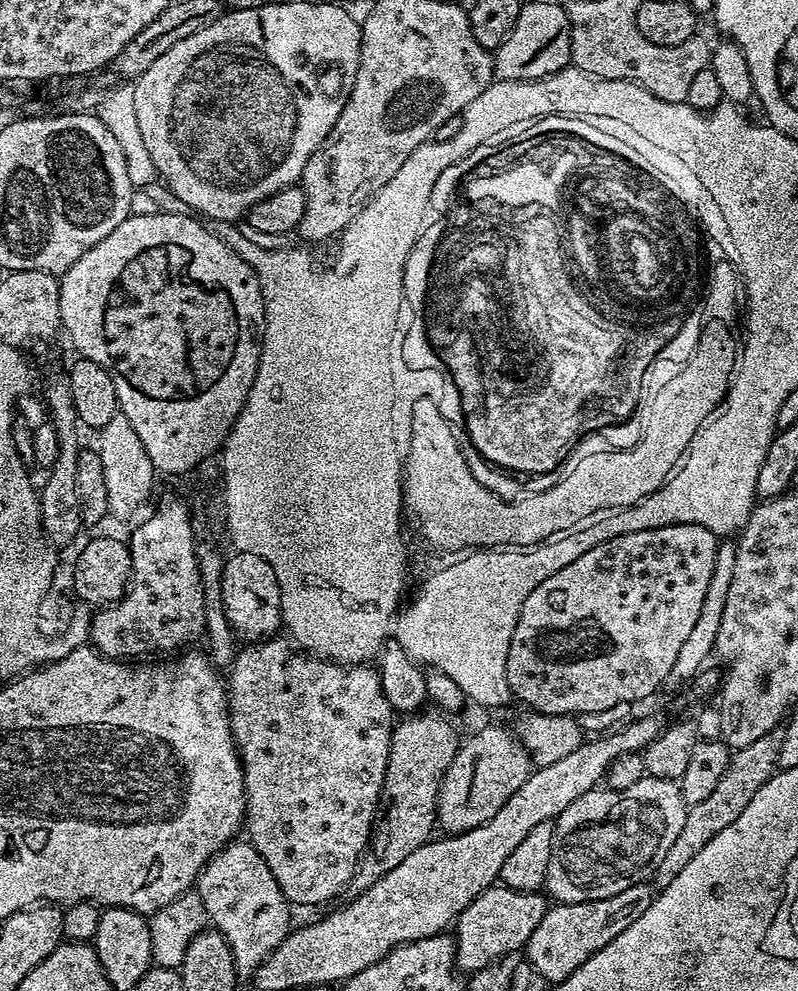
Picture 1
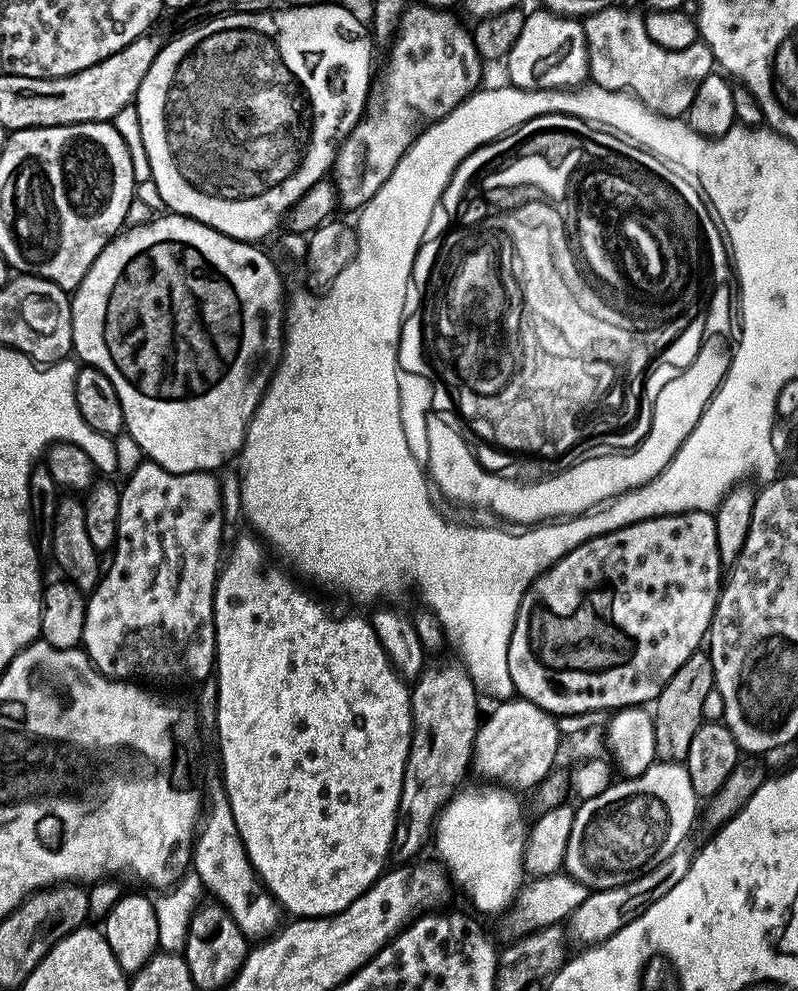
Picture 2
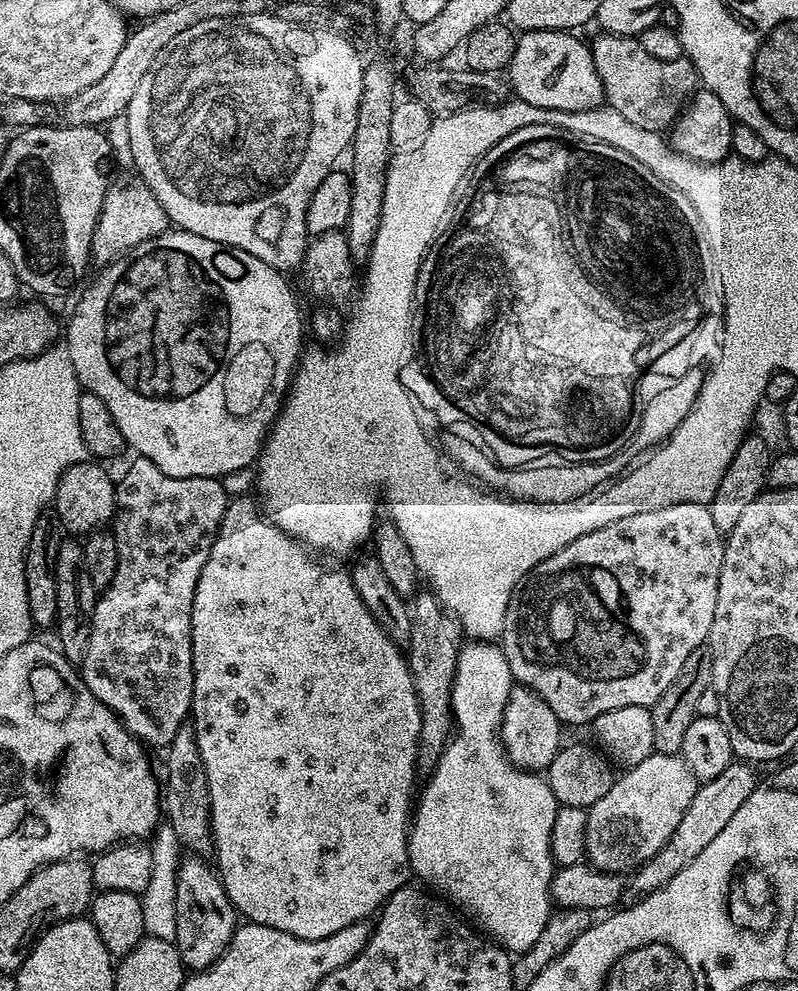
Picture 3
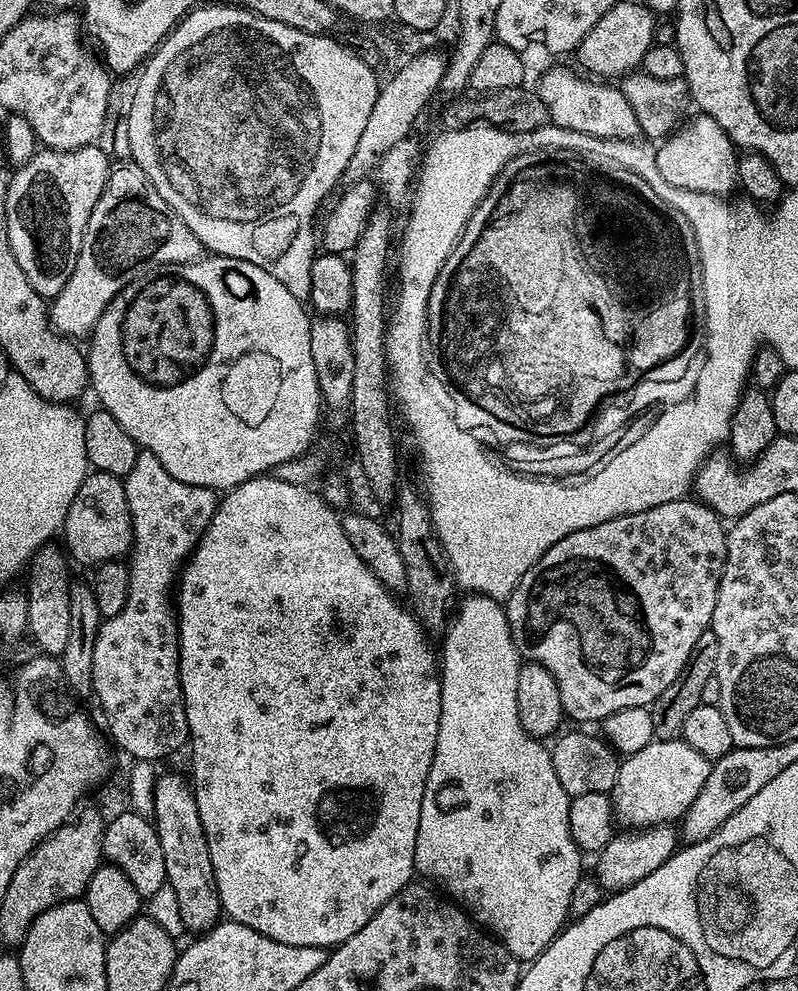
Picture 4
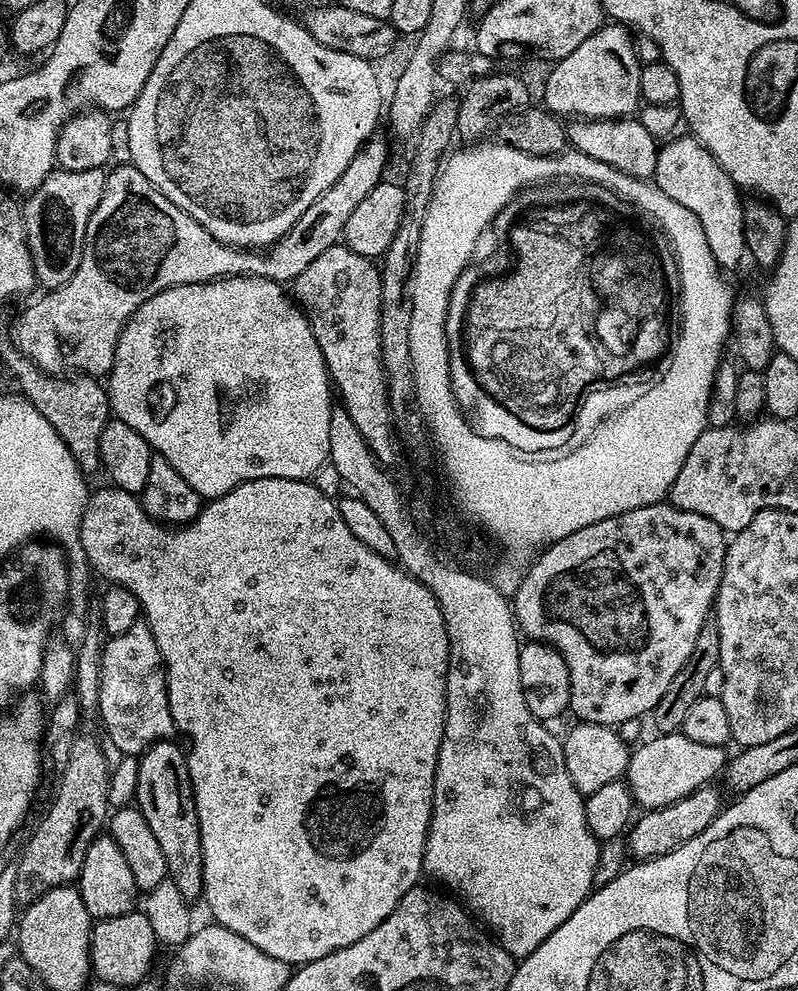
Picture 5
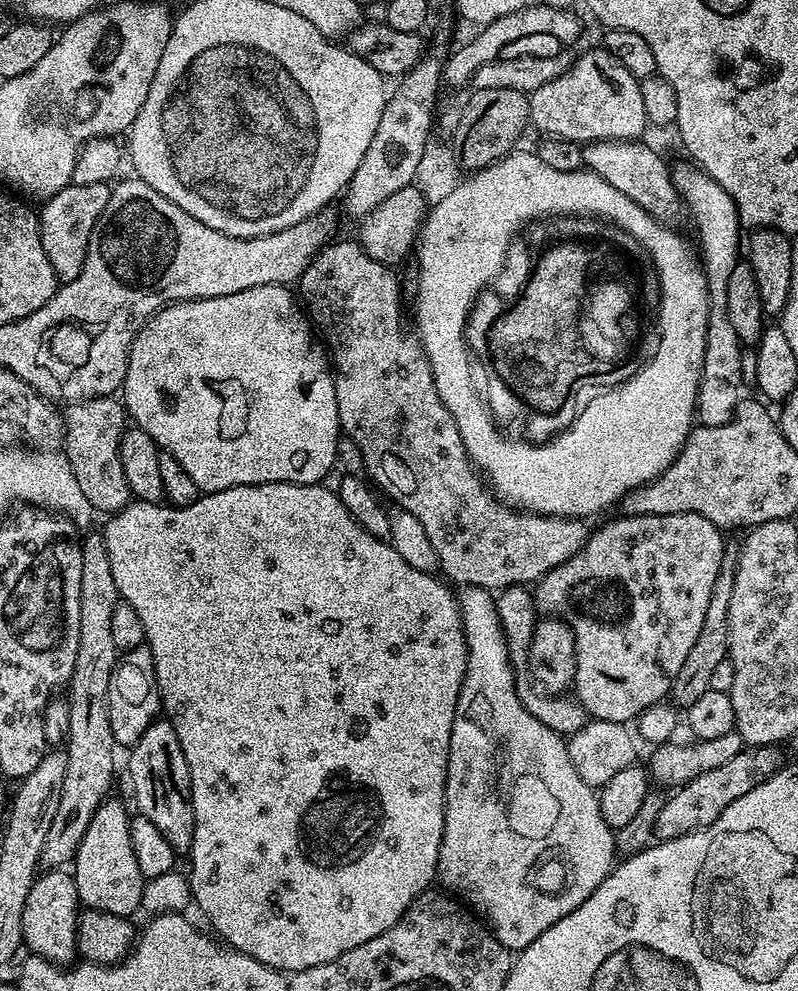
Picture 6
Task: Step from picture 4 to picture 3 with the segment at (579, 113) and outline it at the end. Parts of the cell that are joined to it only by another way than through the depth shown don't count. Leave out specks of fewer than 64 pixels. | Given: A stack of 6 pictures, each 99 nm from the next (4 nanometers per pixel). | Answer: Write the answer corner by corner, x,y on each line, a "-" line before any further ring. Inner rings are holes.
568,30
524,32
516,41
514,58
506,69
511,91
530,106
546,110
581,112
601,107
606,100
604,86
594,66
592,49
576,36

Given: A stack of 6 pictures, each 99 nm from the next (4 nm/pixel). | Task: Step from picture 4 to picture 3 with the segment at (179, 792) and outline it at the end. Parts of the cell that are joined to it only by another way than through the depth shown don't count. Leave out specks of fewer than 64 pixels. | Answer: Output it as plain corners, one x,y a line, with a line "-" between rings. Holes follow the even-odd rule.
200,854
181,855
177,872
177,934
174,943
185,969
192,972
200,972
203,968
210,967
224,953
238,927
236,907
226,894
219,871
209,861
208,865
204,860
205,857

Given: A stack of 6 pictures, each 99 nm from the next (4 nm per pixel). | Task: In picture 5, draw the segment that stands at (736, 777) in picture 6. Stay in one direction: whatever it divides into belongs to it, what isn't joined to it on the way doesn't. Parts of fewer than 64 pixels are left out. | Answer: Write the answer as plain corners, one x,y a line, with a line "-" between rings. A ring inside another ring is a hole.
711,783
704,784
678,802
668,804
664,808
647,809
640,814
644,816
637,815
626,836
627,851
633,857
636,855
637,861
643,862
651,860
654,856
670,854
670,850
678,850
678,846
690,842
690,838
702,834
702,830
706,830
706,826
710,826
710,822
714,822
714,818
722,810
720,792
712,787
716,786

